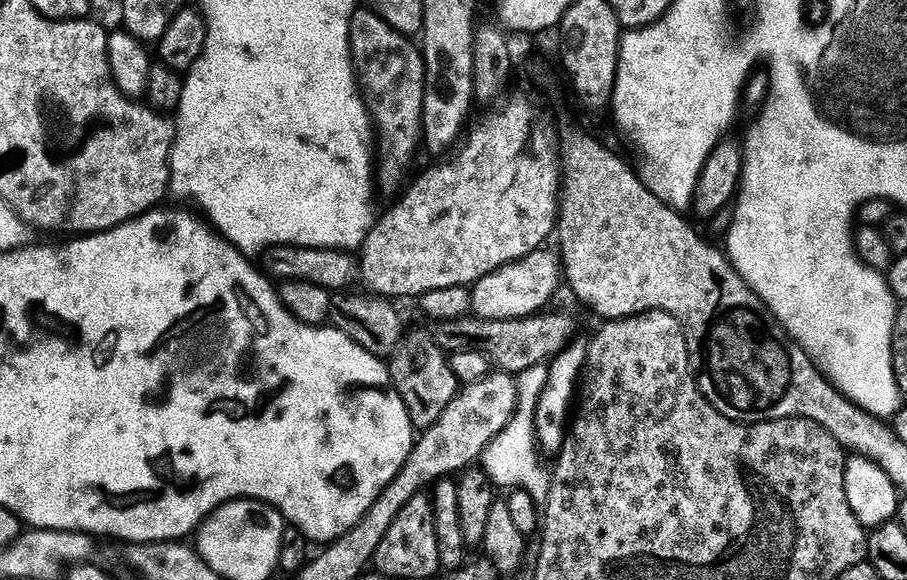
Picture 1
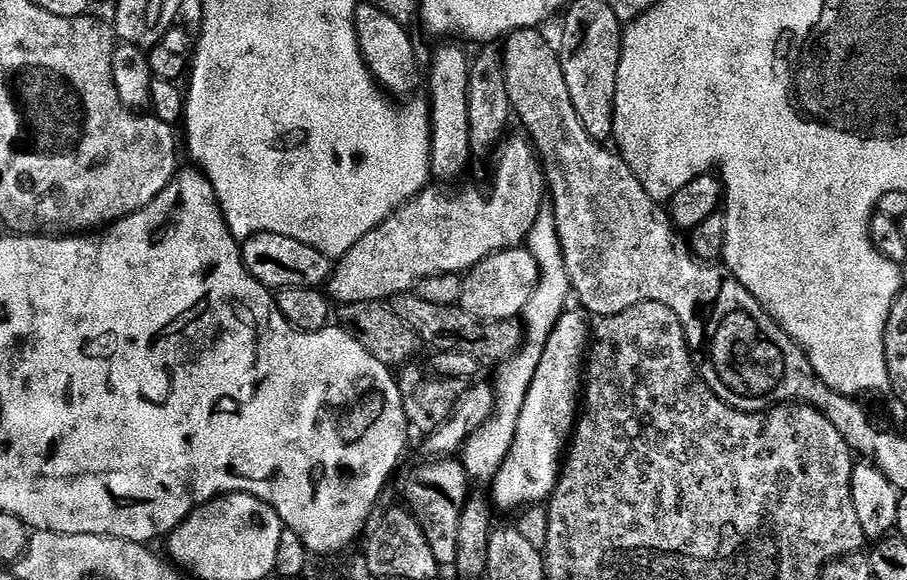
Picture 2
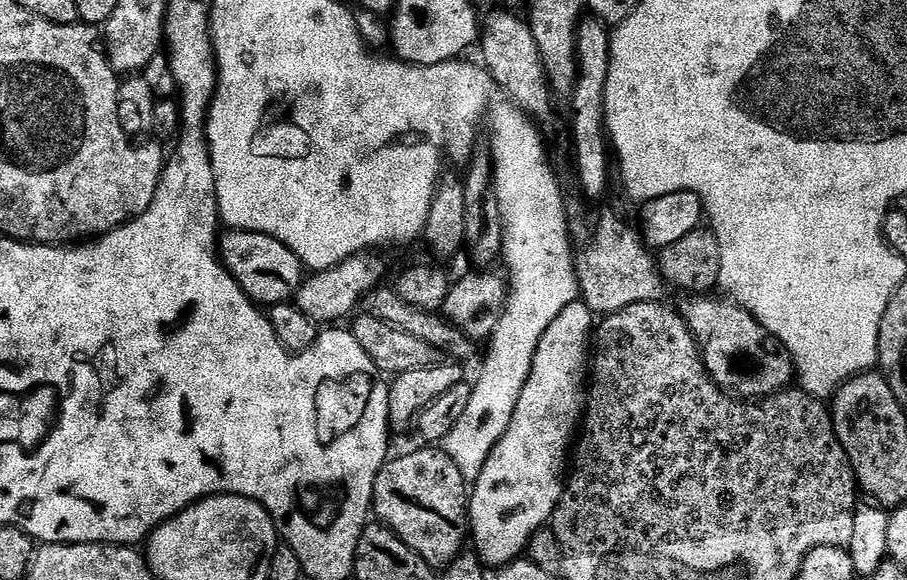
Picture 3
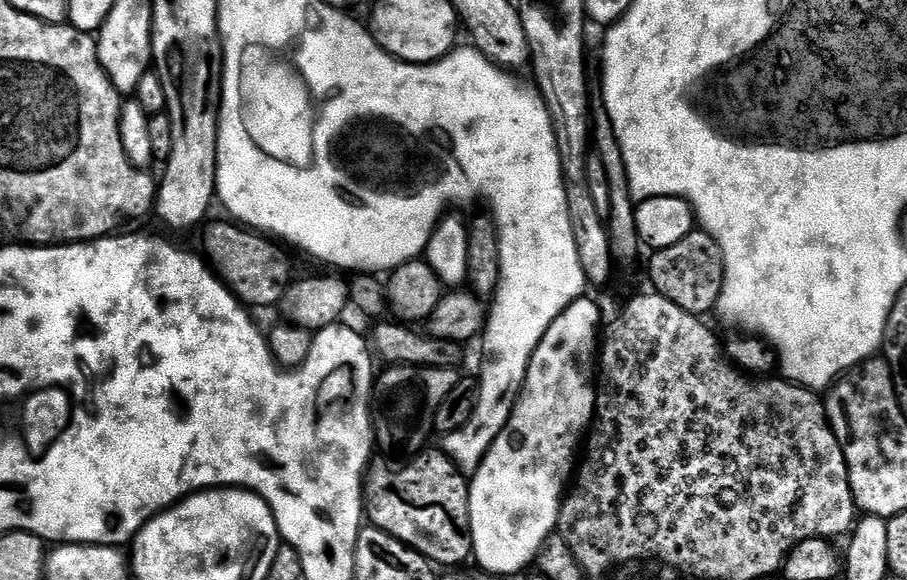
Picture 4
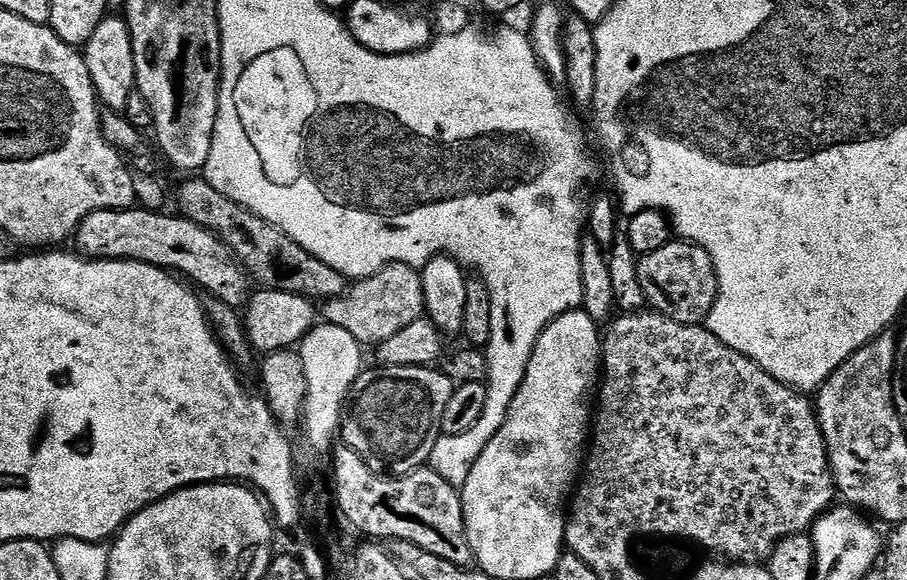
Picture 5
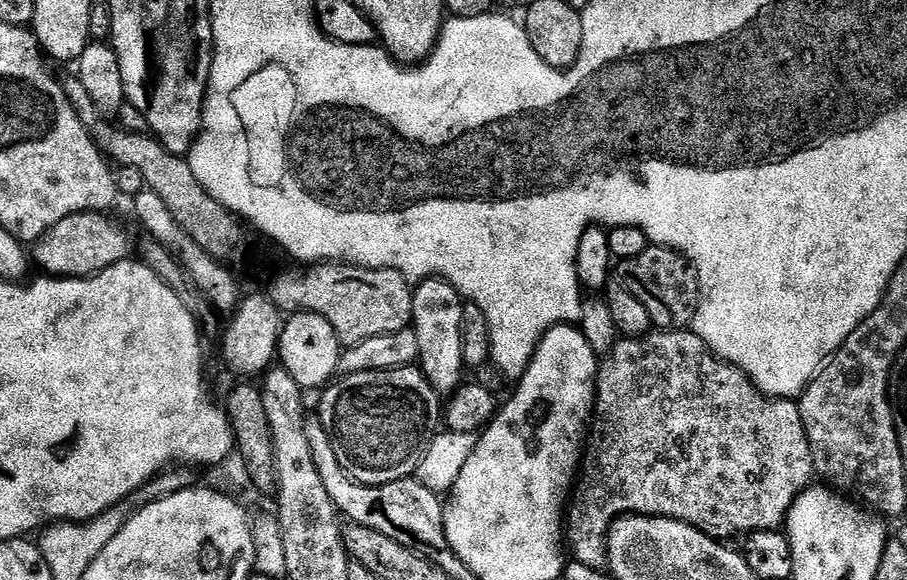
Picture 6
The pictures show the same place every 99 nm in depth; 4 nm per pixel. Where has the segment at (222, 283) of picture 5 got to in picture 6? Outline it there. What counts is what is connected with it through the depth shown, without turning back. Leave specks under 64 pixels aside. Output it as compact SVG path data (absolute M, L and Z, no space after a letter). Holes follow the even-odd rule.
M79 212L51 228L43 240L34 245L34 260L52 278L87 278L129 259L132 240L120 224L115 224L104 212Z

